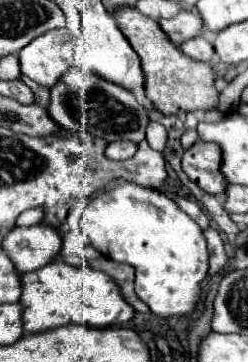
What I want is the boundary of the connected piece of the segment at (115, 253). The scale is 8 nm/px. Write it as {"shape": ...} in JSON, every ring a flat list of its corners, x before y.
{"shape":[[122,182,86,204,80,227,88,238,88,247,76,249,81,255,77,257,90,263,104,256,134,266,136,294,156,316,182,318,196,310,200,284,208,272,206,240,200,226,170,198,156,190]]}

